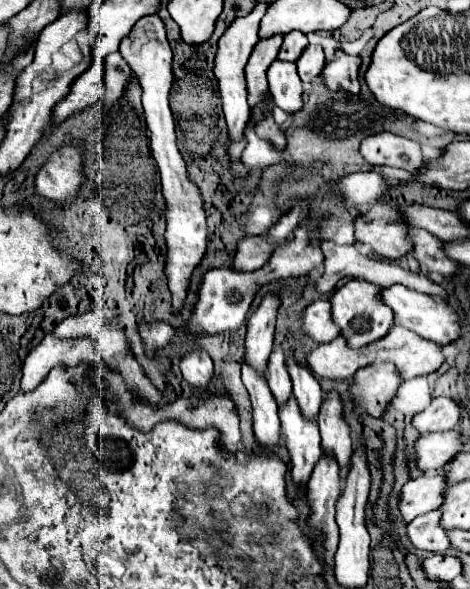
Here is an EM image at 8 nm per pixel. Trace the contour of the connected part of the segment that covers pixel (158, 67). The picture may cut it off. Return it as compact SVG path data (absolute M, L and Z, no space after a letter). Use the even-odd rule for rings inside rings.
M150 15L140 19L132 31L120 41L120 55L124 61L130 65L130 69L138 75L140 85L142 85L142 105L144 105L144 115L146 115L146 125L150 129L150 145L152 145L152 155L160 167L162 173L162 189L164 189L164 199L166 199L166 245L168 245L168 255L166 255L166 277L168 277L168 287L172 291L172 313L180 313L184 299L188 295L188 285L192 271L200 265L206 245L208 245L208 225L206 225L206 211L202 203L200 189L196 183L192 183L186 163L176 147L176 133L174 133L174 119L172 111L168 105L168 95L172 87L172 51L166 41L166 31L164 23L158 15Z

